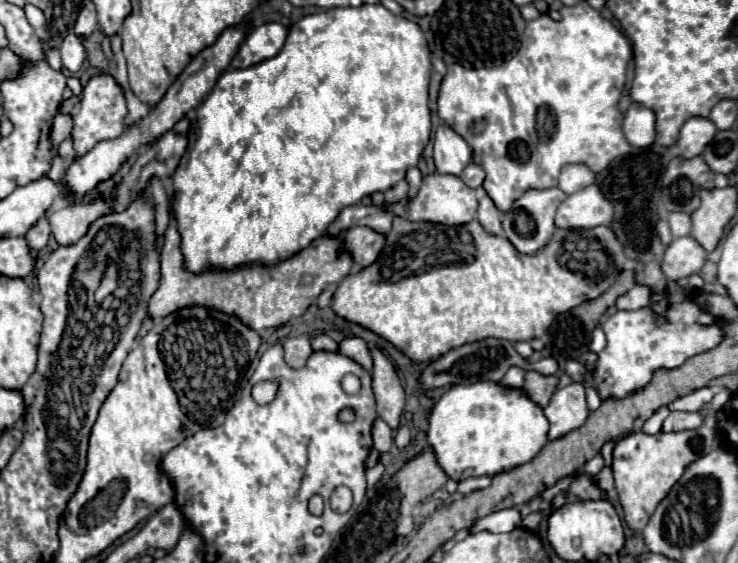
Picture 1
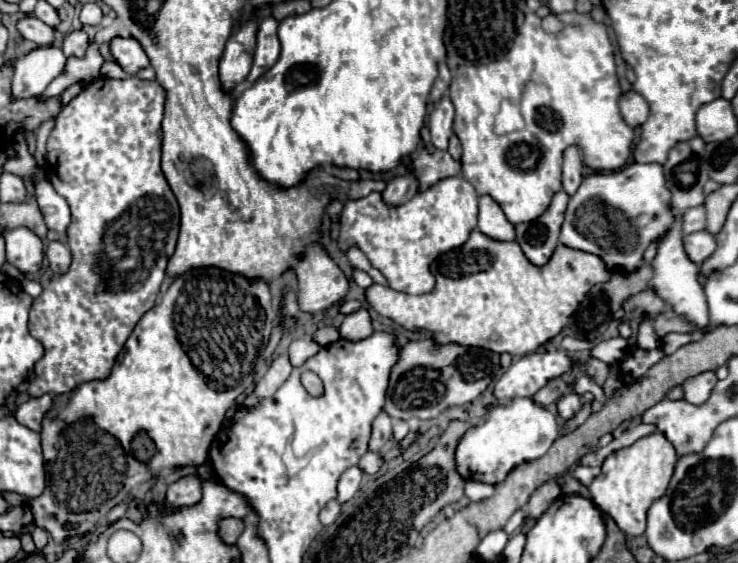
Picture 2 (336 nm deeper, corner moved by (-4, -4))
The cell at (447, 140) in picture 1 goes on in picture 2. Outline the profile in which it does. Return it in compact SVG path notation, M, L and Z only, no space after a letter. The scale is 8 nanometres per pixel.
M443 95L437 103L435 109L429 115L429 131L431 131L431 143L437 149L447 149L449 137L453 133L453 103L449 95Z

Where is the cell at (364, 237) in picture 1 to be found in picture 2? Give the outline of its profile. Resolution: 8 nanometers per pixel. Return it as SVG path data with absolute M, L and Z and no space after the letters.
M409 167L405 175L399 175L399 177L393 177L385 191L383 191L383 199L391 205L401 205L405 201L409 201L413 195L419 193L419 181L413 173L413 169Z

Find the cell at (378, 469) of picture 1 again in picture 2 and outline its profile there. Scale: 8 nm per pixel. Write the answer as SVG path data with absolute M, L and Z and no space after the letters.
M329 501L329 503L323 507L323 511L319 513L319 521L321 521L323 525L331 525L331 523L337 519L339 513L341 513L341 505L339 505L337 501Z

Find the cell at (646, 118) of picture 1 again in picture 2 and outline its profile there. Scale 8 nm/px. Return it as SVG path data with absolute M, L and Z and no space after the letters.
M633 89L621 95L619 111L621 111L621 117L627 121L627 125L631 125L631 127L643 125L647 121L647 115L649 115L647 101Z

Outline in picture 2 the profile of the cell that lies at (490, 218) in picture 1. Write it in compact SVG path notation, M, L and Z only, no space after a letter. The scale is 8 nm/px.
M489 195L479 197L477 229L497 241L513 241L515 239L515 227L507 221L501 207Z

